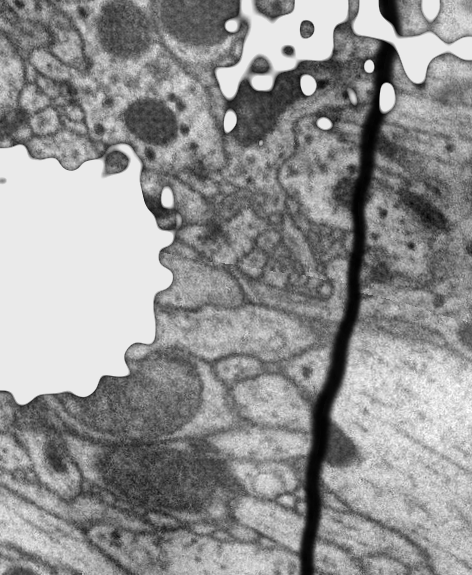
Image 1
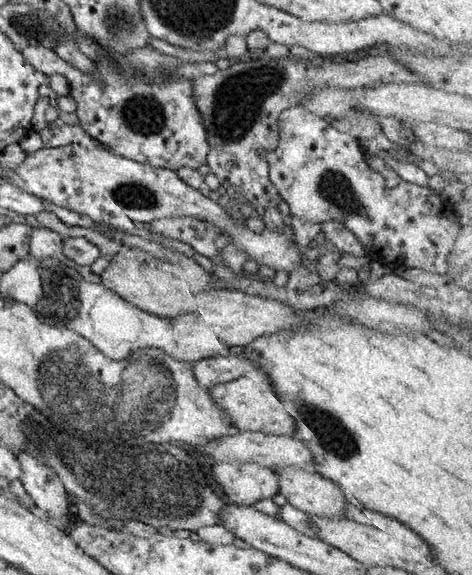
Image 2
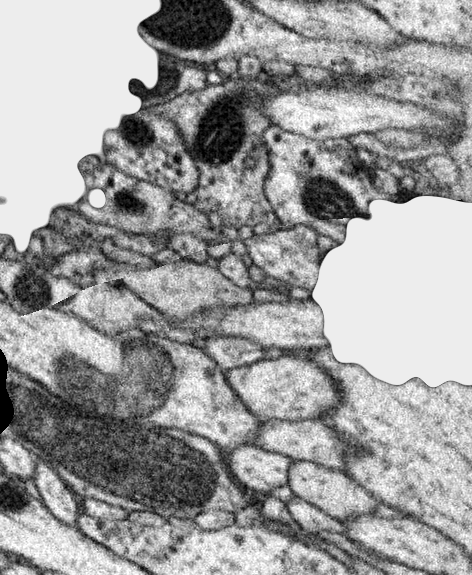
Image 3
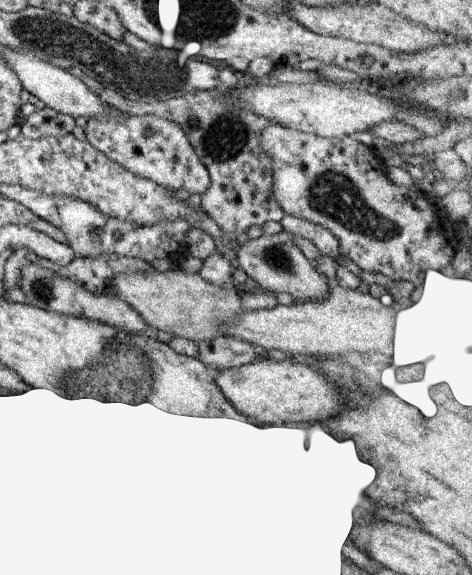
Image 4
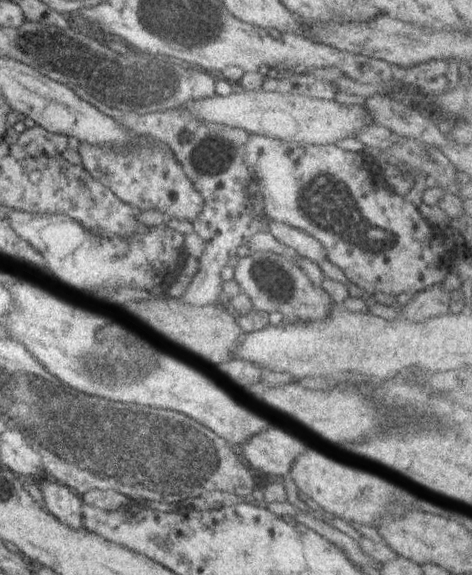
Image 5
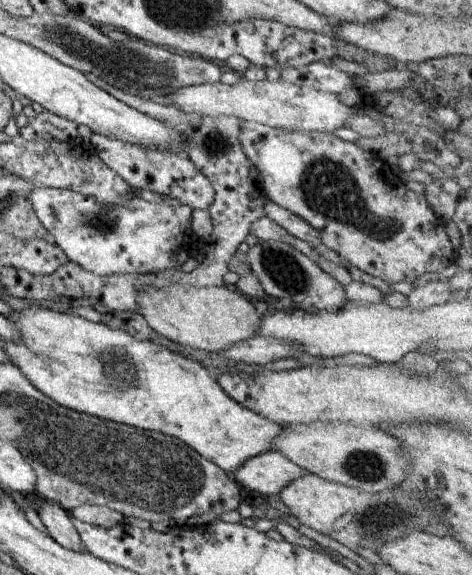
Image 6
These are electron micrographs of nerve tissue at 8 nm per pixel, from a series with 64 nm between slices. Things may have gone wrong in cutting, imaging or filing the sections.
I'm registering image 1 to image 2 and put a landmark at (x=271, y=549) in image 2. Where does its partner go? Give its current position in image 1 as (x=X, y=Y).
(x=294, y=544)

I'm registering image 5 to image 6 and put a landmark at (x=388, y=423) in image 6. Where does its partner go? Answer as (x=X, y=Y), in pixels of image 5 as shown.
(x=378, y=443)

